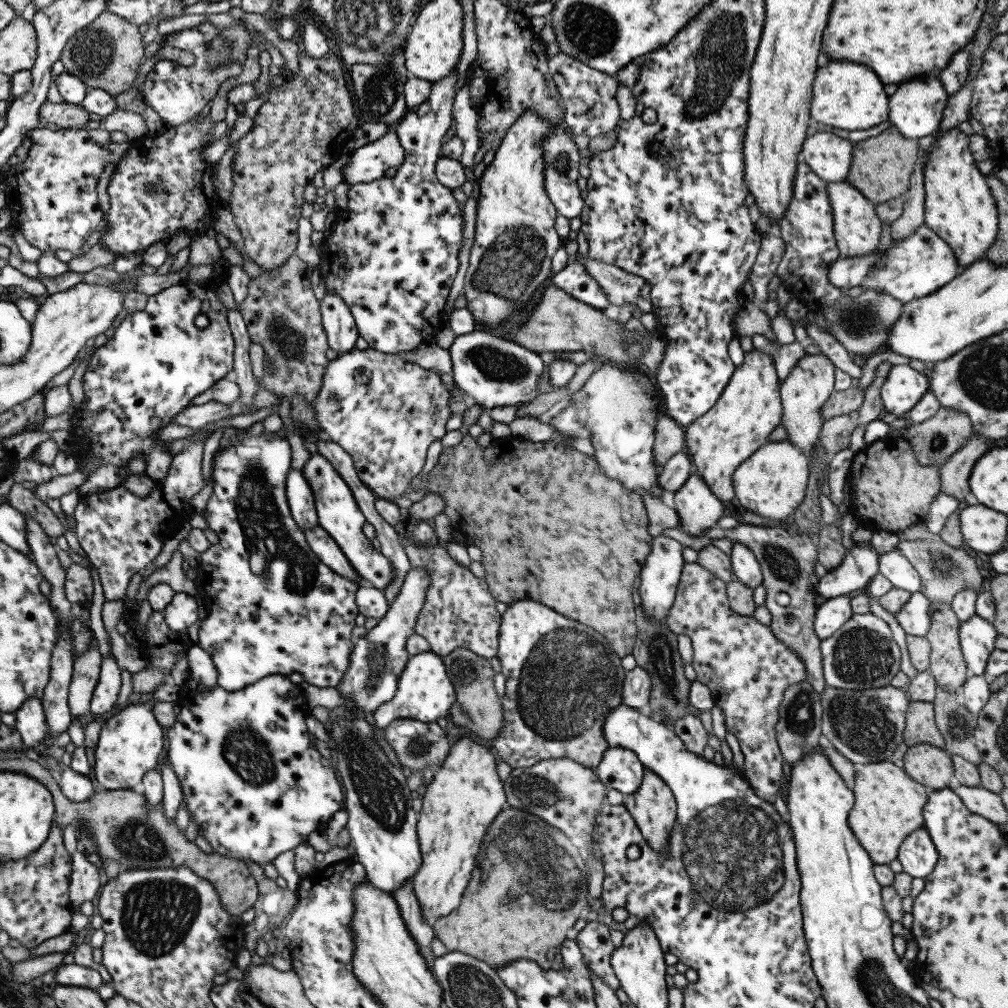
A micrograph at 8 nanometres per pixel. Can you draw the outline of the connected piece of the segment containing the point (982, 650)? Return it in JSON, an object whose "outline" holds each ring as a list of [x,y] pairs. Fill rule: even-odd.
{"outline":[[[975,614],[959,623],[958,643],[969,674],[983,676],[996,635],[994,626]]]}

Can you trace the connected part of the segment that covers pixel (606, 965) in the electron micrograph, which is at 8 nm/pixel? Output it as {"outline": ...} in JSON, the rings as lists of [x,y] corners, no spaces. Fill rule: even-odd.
{"outline":[[[595,920],[588,921],[578,931],[574,941],[590,972],[600,978],[611,990],[620,988],[610,965],[610,956],[614,952],[614,947],[609,939],[609,929]]]}

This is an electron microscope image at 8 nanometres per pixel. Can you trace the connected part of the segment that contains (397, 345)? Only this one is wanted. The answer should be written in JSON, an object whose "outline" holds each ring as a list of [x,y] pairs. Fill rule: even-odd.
{"outline":[[[455,68],[441,80],[430,83],[430,91],[427,98],[418,107],[412,110],[409,109],[403,115],[403,118],[398,120],[397,124],[393,127],[393,131],[397,135],[398,141],[404,150],[403,162],[396,168],[395,174],[392,177],[383,176],[371,182],[351,184],[349,186],[347,206],[343,209],[338,208],[333,211],[335,220],[333,220],[332,228],[329,229],[329,232],[325,233],[323,243],[317,249],[321,257],[317,272],[324,279],[326,288],[337,293],[347,305],[348,311],[352,314],[353,324],[355,324],[358,336],[368,344],[369,348],[382,353],[397,355],[408,350],[413,350],[413,348],[419,345],[435,343],[436,335],[440,331],[442,324],[440,320],[443,308],[445,308],[445,298],[447,298],[449,287],[459,268],[458,254],[462,245],[461,231],[464,224],[461,205],[453,199],[451,190],[439,184],[434,173],[434,166],[439,158],[437,154],[439,154],[441,148],[443,135],[447,132],[449,124],[451,124],[450,114],[451,106],[453,106],[456,78],[457,71]]]}

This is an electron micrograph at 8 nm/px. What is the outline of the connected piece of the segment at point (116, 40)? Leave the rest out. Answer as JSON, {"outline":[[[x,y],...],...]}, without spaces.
{"outline":[[[103,11],[67,39],[58,59],[64,66],[63,71],[79,79],[88,89],[99,88],[115,97],[131,87],[138,66],[145,59],[141,37],[134,24]]]}

